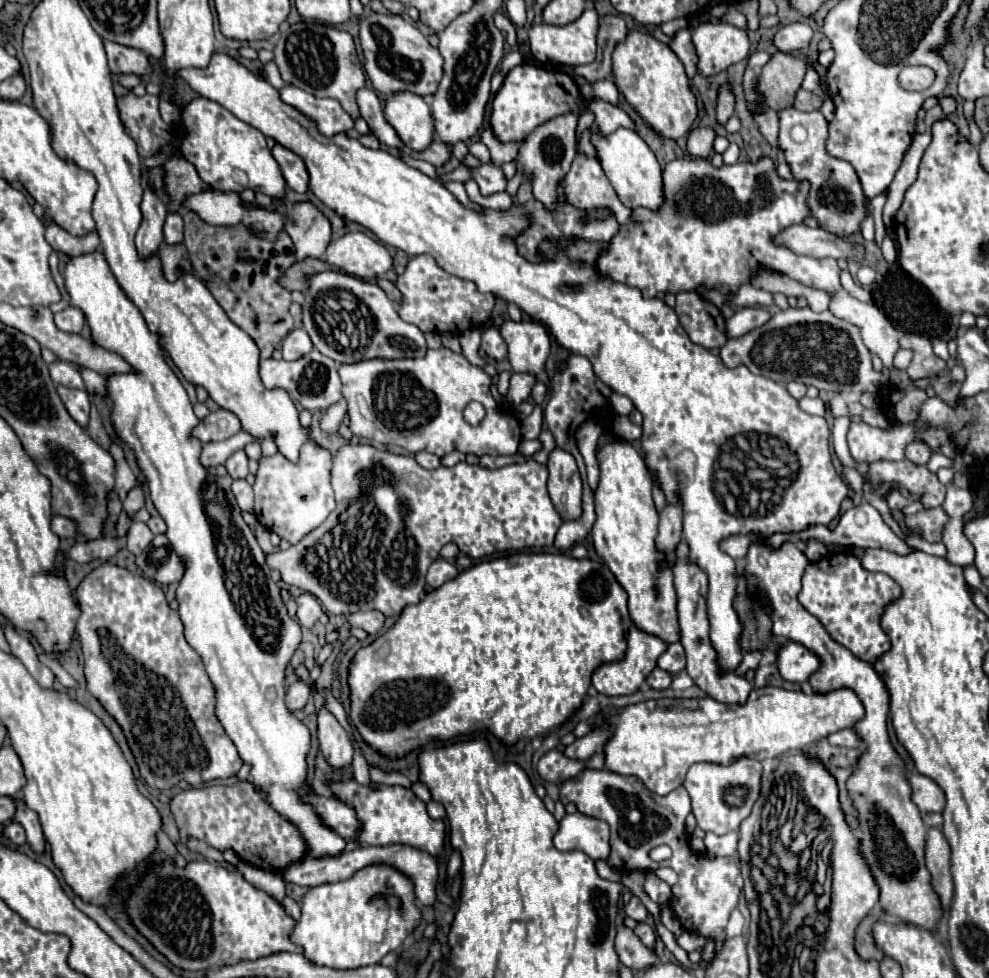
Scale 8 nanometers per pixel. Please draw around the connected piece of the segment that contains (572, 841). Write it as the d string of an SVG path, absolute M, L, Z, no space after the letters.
M574 813L566 815L558 825L560 829L554 835L558 851L582 851L594 861L608 861L610 843L606 821Z

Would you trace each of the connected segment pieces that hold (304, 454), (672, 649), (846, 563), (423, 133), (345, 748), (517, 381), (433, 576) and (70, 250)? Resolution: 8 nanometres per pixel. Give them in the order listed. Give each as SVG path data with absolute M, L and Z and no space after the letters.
M316 443L304 445L304 449L300 451L300 467L292 465L280 453L266 459L262 457L254 483L254 495L256 495L254 513L258 521L264 527L276 531L282 539L286 539L292 545L300 541L306 533L316 529L320 523L324 523L326 517L336 507L328 477L330 467L332 467L332 455L324 447L318 447Z
M680 643L668 645L666 653L658 659L658 667L668 671L670 675L676 675L684 669L684 647Z
M852 553L828 555L816 563L808 563L808 567L802 575L802 591L798 593L798 601L804 605L804 609L808 613L812 613L824 625L824 629L830 633L830 637L836 643L840 643L842 647L846 647L848 651L852 651L852 655L856 655L858 659L868 661L868 663L874 663L880 655L884 655L890 649L890 639L880 629L880 617L882 617L884 607L890 601L894 601L896 597L900 597L900 587L884 573L864 571L860 565L860 559L854 557Z
M412 91L392 93L384 105L384 117L410 149L422 151L434 139L430 107L424 103L424 97Z
M326 703L318 711L318 743L332 767L348 767L352 763L352 743L338 719L328 711Z
M514 373L510 379L510 391L508 391L508 403L518 407L522 401L528 399L532 387L536 383L534 373Z
M436 559L430 569L428 569L428 575L426 575L426 583L430 587L440 587L444 585L446 581L452 581L458 577L458 569L454 563L448 563L446 559Z
M48 215L44 217L46 223L46 241L52 245L54 251L64 253L68 257L80 257L86 253L94 253L100 245L100 239L96 233L88 233L84 237L74 237L60 229Z

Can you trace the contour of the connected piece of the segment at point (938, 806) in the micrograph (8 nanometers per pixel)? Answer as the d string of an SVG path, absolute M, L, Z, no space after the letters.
M912 773L908 777L908 783L912 787L912 803L920 809L922 815L940 813L944 809L944 805L946 805L944 791L930 777Z

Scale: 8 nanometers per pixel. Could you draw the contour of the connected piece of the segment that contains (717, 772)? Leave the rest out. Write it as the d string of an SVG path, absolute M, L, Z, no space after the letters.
M740 757L730 765L716 763L696 763L690 767L684 787L692 799L692 813L698 821L698 827L724 835L728 831L738 831L742 819L748 817L758 793L760 793L762 763L748 757Z

